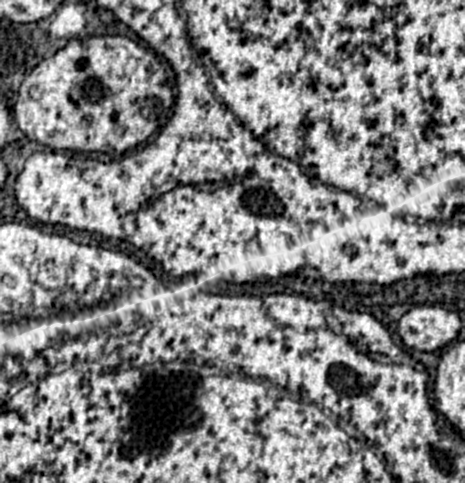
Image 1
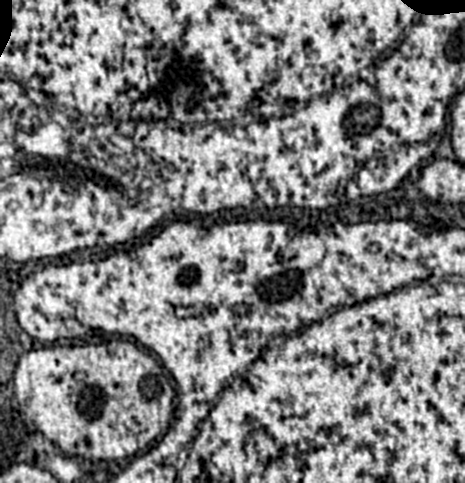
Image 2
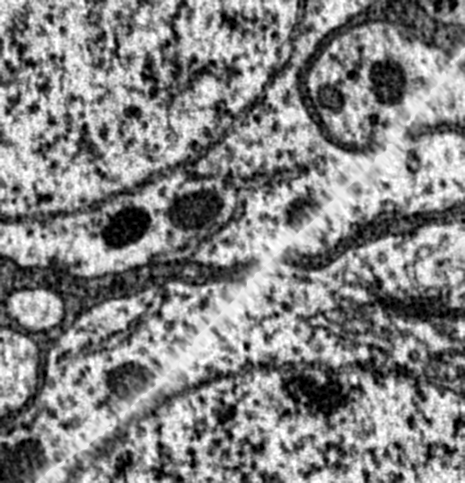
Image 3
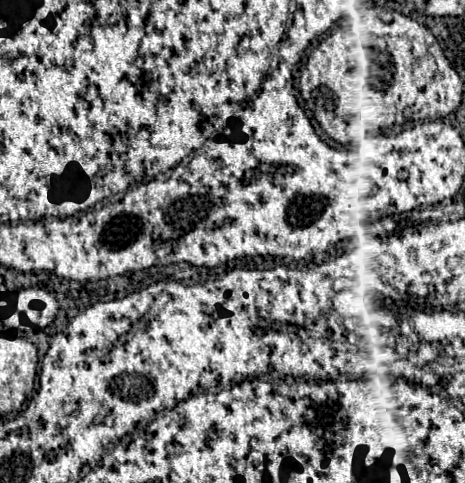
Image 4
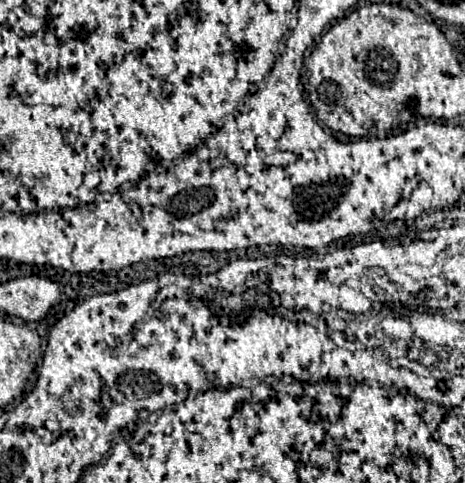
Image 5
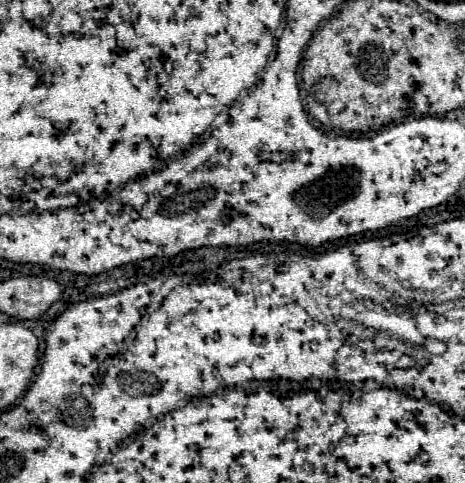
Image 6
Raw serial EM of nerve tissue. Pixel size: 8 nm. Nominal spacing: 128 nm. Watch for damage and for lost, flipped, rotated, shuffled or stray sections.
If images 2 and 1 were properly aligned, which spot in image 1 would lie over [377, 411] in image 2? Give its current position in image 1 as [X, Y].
[377, 86]

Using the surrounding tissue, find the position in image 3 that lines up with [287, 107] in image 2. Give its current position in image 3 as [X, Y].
[204, 382]

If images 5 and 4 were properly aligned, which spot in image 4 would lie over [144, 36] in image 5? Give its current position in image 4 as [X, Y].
[141, 41]

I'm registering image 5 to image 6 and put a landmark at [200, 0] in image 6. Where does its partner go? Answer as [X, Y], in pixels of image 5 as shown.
[204, 0]

